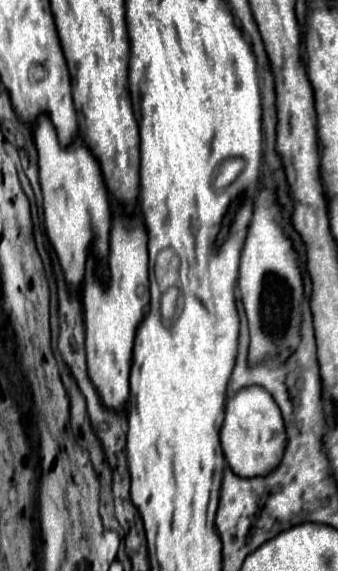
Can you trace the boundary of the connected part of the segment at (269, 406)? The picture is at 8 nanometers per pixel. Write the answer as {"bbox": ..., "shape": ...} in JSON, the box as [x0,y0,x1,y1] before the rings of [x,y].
{"bbox":[220,386,284,476],"shape":[[[262,386],[242,388],[226,400],[220,444],[228,466],[238,476],[264,476],[264,472],[280,460],[280,452],[284,452],[284,420],[278,404]]]}

